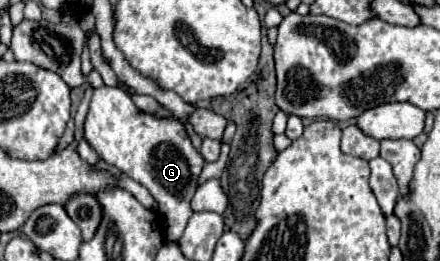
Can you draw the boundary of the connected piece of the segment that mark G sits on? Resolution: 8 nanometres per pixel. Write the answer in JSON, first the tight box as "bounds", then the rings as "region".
{"bounds":[85,86,205,242],"region":[[[101,86],[93,90],[89,114],[85,118],[85,140],[95,146],[95,152],[107,164],[119,168],[149,190],[159,204],[165,238],[177,242],[193,214],[189,202],[197,190],[197,178],[205,164],[199,150],[193,148],[183,124],[175,118],[155,118],[139,112],[123,90]]]}

